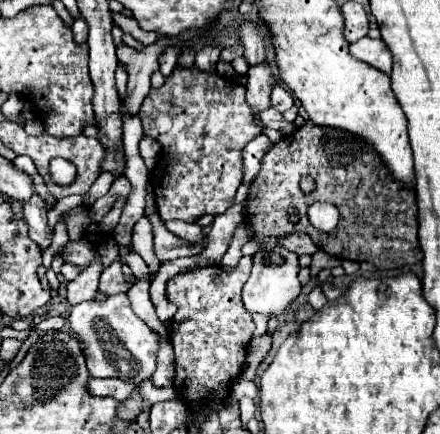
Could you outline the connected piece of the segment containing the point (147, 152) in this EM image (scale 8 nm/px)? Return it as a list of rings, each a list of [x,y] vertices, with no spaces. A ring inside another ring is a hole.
[[[147,136],[141,138],[141,158],[145,160],[145,164],[147,164],[149,170],[153,170],[155,162],[159,158],[159,152],[161,152],[161,146],[155,140],[151,140]]]

